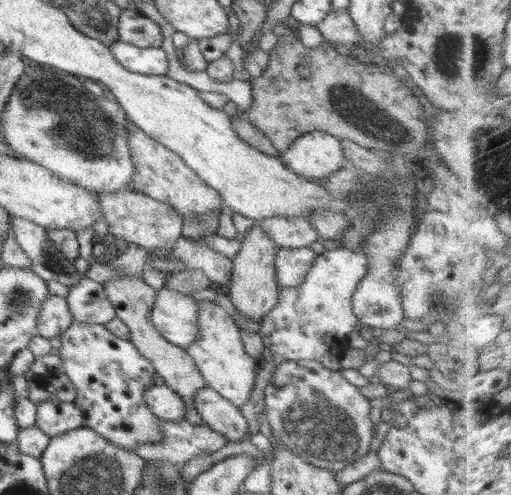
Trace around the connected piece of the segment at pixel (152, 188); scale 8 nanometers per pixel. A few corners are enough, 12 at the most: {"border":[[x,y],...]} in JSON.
{"border":[[126,115],[135,192],[189,219],[218,193]]}

